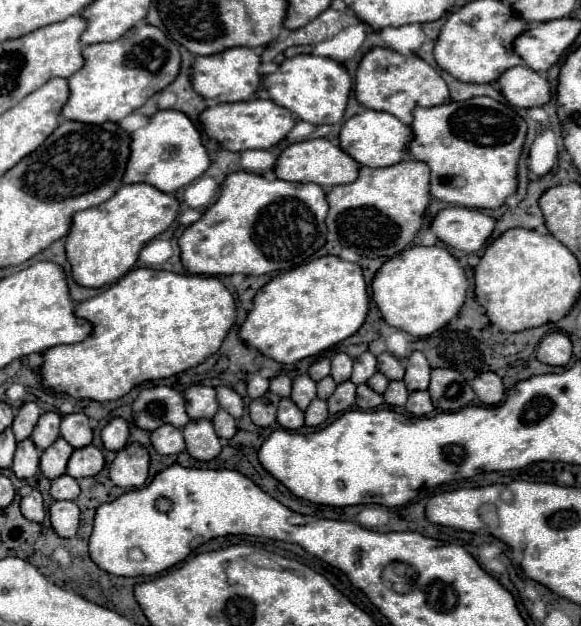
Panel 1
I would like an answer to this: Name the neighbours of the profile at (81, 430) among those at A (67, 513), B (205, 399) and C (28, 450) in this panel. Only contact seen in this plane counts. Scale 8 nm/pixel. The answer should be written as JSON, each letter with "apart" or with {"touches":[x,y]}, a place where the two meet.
{"A":"apart","B":"apart","C":"apart"}

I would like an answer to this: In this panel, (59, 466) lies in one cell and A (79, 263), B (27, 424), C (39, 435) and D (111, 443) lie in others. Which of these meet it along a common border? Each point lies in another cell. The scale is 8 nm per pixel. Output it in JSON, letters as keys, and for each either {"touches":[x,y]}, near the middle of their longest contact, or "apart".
{"A":"apart","B":"apart","C":{"touches":[51,443]},"D":"apart"}

